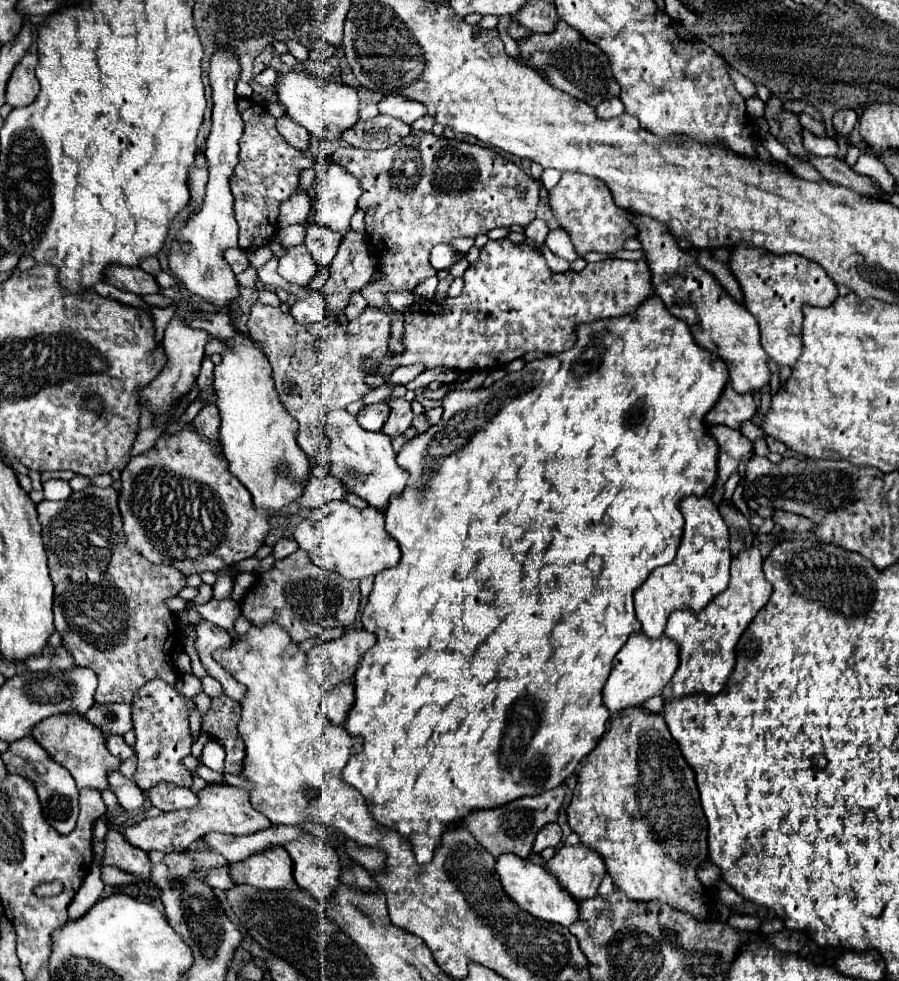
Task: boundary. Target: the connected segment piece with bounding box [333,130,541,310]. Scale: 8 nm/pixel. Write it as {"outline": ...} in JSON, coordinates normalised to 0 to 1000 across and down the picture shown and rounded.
{"outline":[[[457,133],[453,141],[422,155],[379,149],[370,163],[404,190],[399,210],[406,214],[406,234],[422,265],[424,281],[404,292],[402,300],[417,316],[430,312],[433,298],[459,296],[466,287],[486,279],[477,267],[482,251],[502,249],[511,241],[528,243],[555,230],[586,230],[595,222],[600,206],[600,186],[566,161],[471,133]]]}

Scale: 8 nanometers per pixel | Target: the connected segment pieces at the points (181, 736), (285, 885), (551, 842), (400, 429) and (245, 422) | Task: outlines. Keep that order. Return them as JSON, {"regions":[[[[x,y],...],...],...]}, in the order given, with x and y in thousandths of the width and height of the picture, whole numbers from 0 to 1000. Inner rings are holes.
{"regions":[[[[172,691],[150,707],[146,722],[148,722],[148,744],[152,750],[148,765],[152,767],[155,775],[150,797],[159,801],[161,807],[175,801],[177,797],[190,797],[204,803],[212,803],[215,789],[206,783],[204,773],[212,769],[215,760],[210,726],[217,722],[217,714],[204,709],[195,699],[186,697],[184,693]]],[[[317,864],[297,866],[257,881],[255,889],[261,901],[286,903],[286,907],[330,907],[326,897],[326,879]]],[[[620,838],[608,840],[608,842],[604,842],[600,846],[600,850],[595,854],[595,860],[593,860],[593,869],[600,871],[608,862],[622,862],[622,858],[624,858],[624,844],[622,844],[622,840]]],[[[435,406],[435,408],[430,408],[430,412],[435,416],[435,422],[428,430],[430,436],[426,434],[424,440],[430,444],[444,444],[457,434],[457,426],[459,426],[457,412],[451,406]]],[[[264,338],[259,347],[250,349],[253,353],[257,353],[255,359],[246,361],[246,371],[239,373],[239,412],[246,420],[246,453],[248,453],[248,463],[255,471],[255,481],[259,485],[266,487],[266,491],[277,499],[284,518],[290,520],[301,520],[301,522],[310,522],[313,518],[319,518],[324,514],[328,514],[330,508],[337,506],[341,487],[344,487],[344,467],[339,465],[339,461],[330,455],[328,449],[328,428],[319,422],[319,418],[313,414],[310,404],[306,400],[304,393],[304,385],[301,385],[301,373],[299,367],[288,359],[288,355],[284,355],[281,347],[277,347],[277,343]]]]}

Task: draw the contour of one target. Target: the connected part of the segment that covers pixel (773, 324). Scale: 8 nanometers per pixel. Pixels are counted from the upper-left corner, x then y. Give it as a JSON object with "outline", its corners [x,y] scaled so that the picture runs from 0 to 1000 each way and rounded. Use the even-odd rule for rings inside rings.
{"outline":[[[829,247],[815,251],[811,273],[824,290],[831,316],[844,328],[849,357],[864,371],[882,375],[893,359],[893,312],[924,312],[931,304],[929,287],[909,267],[898,267],[887,259],[864,261]]]}

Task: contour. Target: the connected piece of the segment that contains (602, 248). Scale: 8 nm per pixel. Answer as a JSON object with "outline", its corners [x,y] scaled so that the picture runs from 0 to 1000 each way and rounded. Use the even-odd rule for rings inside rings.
{"outline":[[[635,175],[626,177],[620,190],[611,194],[611,210],[622,230],[635,241],[644,261],[651,261],[655,257],[684,259],[693,253],[695,245],[709,243],[711,239],[711,232],[704,228],[706,220],[684,210],[680,196],[671,186],[666,186],[666,181]]]}

